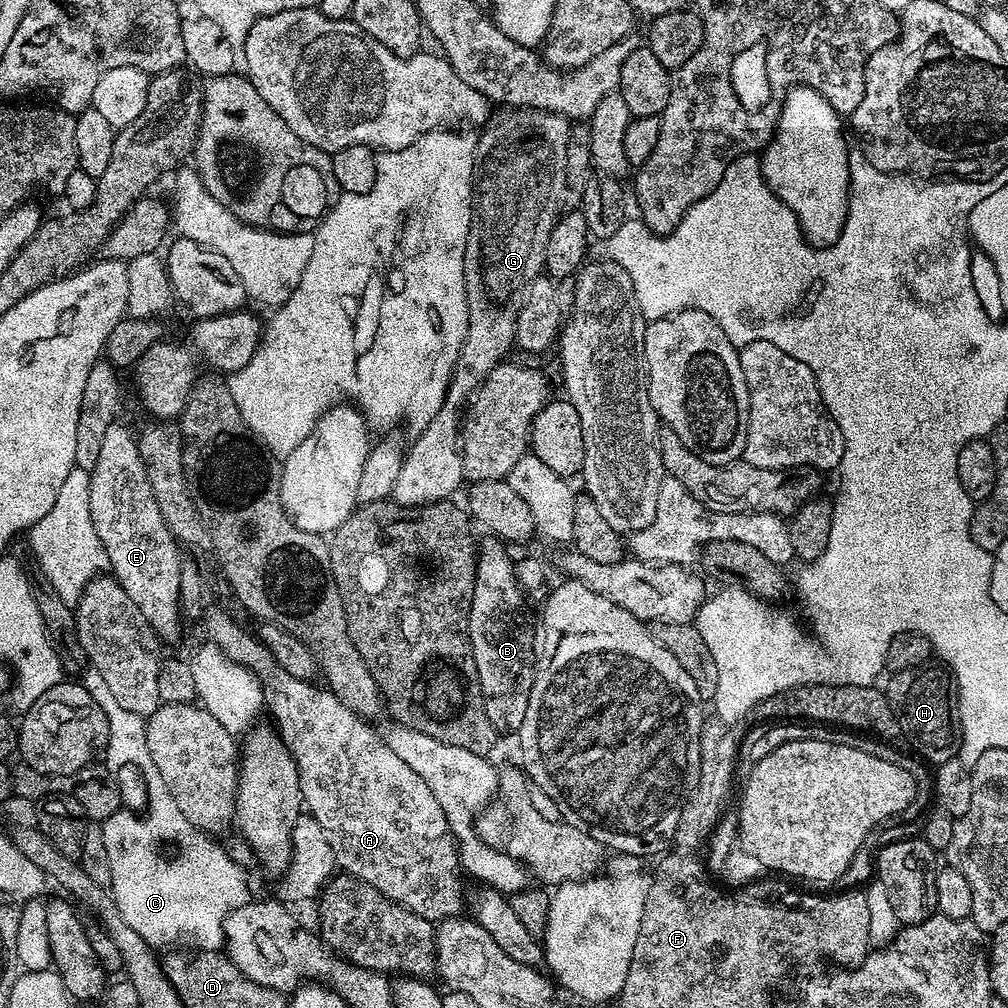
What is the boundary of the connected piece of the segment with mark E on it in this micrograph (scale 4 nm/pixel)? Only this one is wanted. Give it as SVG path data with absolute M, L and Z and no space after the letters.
M114 423L106 430L98 466L90 474L90 518L106 550L111 575L130 594L134 606L142 610L142 618L150 622L161 641L168 642L179 638L182 623L179 592L182 548L170 534L162 510L158 510L158 498L154 498L137 437L120 427Z

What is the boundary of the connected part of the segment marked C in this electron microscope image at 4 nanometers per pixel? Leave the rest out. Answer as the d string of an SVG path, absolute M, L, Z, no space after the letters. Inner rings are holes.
M149 756L142 758L138 768L144 774L147 786L147 804L144 809L144 820L135 811L121 808L101 821L100 833L105 843L106 854L110 863L111 882L109 884L110 894L119 908L122 918L126 924L139 937L154 948L159 948L182 936L189 935L198 945L201 951L221 951L224 945L223 922L227 916L249 899L245 874L237 864L166 864L164 859L168 856L162 851L161 846L168 844L168 837L171 834L176 836L176 828L172 828L172 820L178 820L183 816L178 802L171 797L158 766Z

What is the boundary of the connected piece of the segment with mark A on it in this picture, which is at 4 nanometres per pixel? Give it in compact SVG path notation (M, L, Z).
M212 606L205 607L202 617L203 624L205 630L208 631L207 639L215 644L216 647L221 648L226 654L226 658L238 662L243 668L249 668L260 680L260 683L263 684L266 704L269 709L272 707L272 716L276 719L277 724L275 723L275 725L278 727L278 733L284 739L284 743L288 745L294 759L296 759L297 769L300 771L303 807L306 809L307 815L309 812L316 819L317 826L324 831L322 839L330 842L330 850L334 850L337 869L343 870L347 875L354 877L356 880L361 880L370 886L374 886L374 890L378 890L387 900L392 900L395 904L400 904L406 910L410 910L427 920L439 922L459 917L463 913L460 911L463 908L465 911L466 908L466 896L464 900L464 892L460 889L460 875L462 876L460 851L456 849L456 840L448 830L446 814L442 810L442 806L438 806L438 798L434 798L430 786L426 786L426 782L422 782L422 778L418 774L414 774L414 770L410 770L410 766L406 766L406 762L402 762L402 758L398 758L398 754L394 754L394 750L390 750L390 746L386 746L384 737L379 731L374 732L371 729L372 726L367 721L355 716L346 706L342 706L342 702L338 702L336 695L328 691L327 687L320 685L319 688L319 683L299 680L290 674L286 674L286 670L282 670L282 666L278 666L278 662L270 654L268 647L255 635L247 636L222 609L212 608Z

